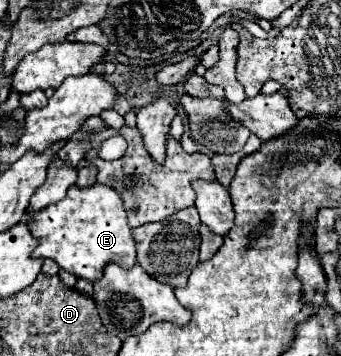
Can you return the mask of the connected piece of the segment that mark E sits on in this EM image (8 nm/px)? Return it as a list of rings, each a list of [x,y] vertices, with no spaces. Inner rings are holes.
[[[95,183],[85,189],[73,185],[65,199],[39,211],[27,225],[31,235],[39,241],[33,255],[53,259],[61,269],[77,279],[87,279],[91,283],[99,281],[107,263],[117,263],[123,269],[135,265],[135,239],[127,223],[123,201],[107,185]]]

